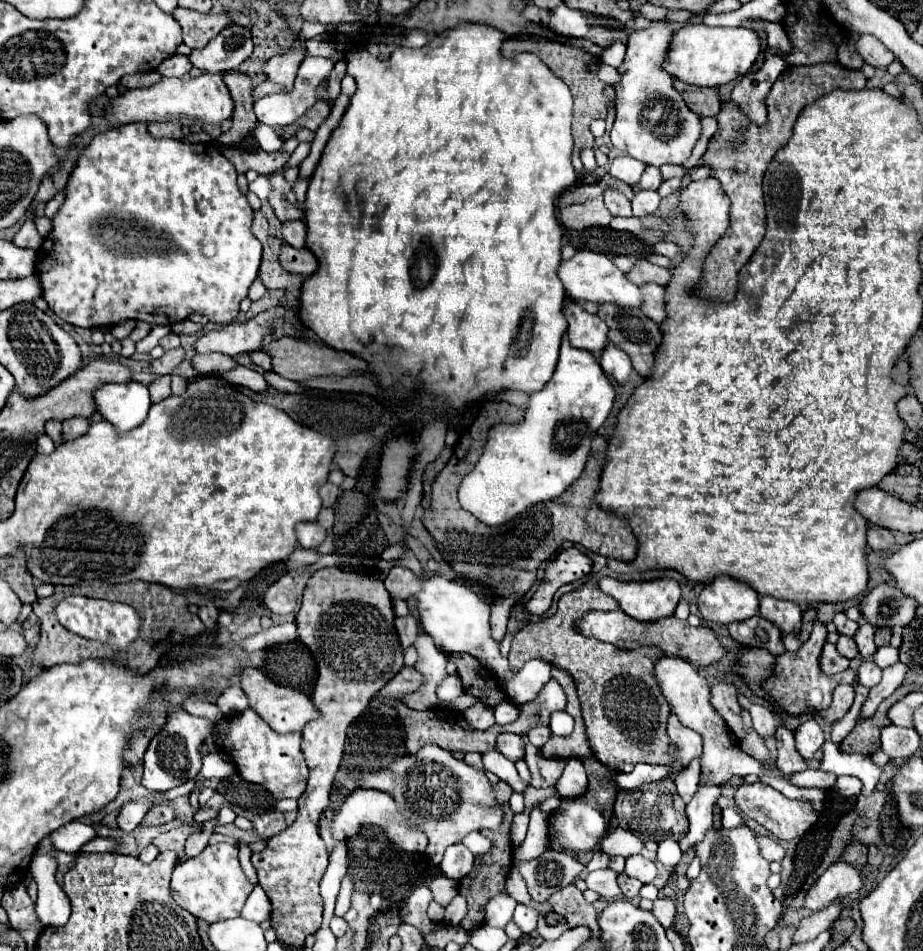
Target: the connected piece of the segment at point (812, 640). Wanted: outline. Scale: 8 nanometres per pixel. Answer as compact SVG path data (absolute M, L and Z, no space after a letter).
M815 621L813 623L813 631L811 631L811 637L799 647L799 651L795 653L783 653L777 657L777 663L775 663L775 673L769 681L763 683L763 687L767 689L767 693L789 713L793 715L799 715L799 713L805 713L805 711L821 711L825 709L829 703L831 703L831 695L833 695L833 689L839 685L839 683L855 683L857 675L853 669L845 669L841 673L835 673L835 675L827 675L827 673L821 673L821 649L823 645L827 643L827 627L825 623L821 621Z

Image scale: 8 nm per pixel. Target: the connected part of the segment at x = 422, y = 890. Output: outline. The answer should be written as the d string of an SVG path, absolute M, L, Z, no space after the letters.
M417 885L417 889L411 893L411 897L399 911L401 919L417 927L424 935L434 931L436 924L427 917L427 907L431 901L433 901L431 889L427 885Z

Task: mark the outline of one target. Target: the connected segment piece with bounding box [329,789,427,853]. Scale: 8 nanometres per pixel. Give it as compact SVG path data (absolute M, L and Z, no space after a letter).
M357 789L357 791L353 791L345 799L345 803L341 805L341 809L333 815L329 831L331 831L333 839L343 841L343 839L349 839L349 837L357 835L361 827L369 827L369 825L381 827L385 831L387 839L389 841L395 841L405 851L411 851L411 853L417 853L419 851L419 853L423 853L425 847L427 847L427 837L421 831L411 829L411 827L405 825L405 821L401 817L401 813L399 813L393 797L387 795L387 793L383 793L383 791L375 791L375 789Z

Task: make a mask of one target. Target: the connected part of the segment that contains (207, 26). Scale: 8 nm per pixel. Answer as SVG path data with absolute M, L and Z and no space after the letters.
M179 7L173 15L183 29L183 43L191 49L205 47L211 39L215 39L221 29L231 25L231 15L227 11L221 13L197 13L191 9Z

